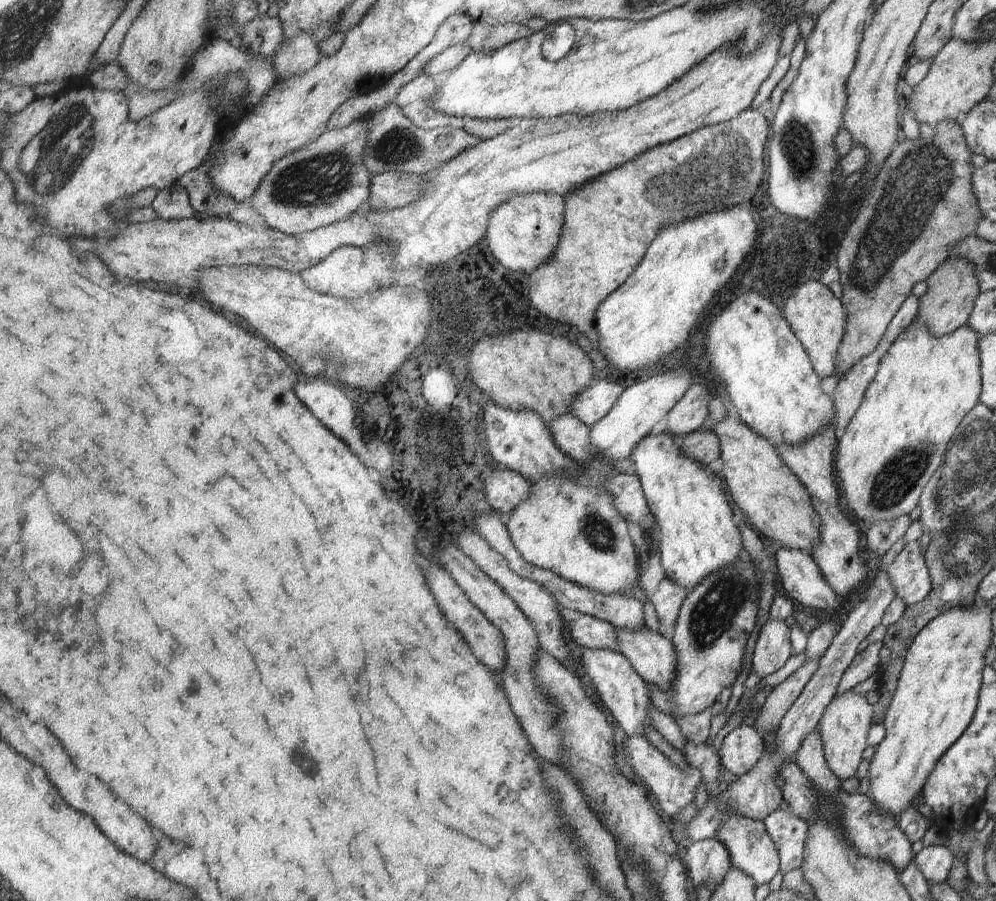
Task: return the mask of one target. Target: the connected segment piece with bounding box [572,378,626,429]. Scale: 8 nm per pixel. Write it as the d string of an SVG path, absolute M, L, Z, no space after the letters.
M595 378L594 385L572 403L572 412L592 429L612 411L625 389L621 384Z

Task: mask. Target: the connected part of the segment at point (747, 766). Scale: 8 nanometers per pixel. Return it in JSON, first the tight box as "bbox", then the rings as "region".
{"bbox":[718,724,764,777],"region":[[[740,724],[722,736],[718,756],[725,770],[740,777],[752,770],[764,749],[761,734],[755,727]]]}

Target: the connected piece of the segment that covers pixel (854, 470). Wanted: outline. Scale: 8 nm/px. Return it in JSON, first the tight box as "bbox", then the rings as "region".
{"bbox":[833,319,980,524],"region":[[[914,319],[886,348],[885,354],[878,360],[874,377],[869,381],[867,388],[863,391],[857,410],[853,413],[853,416],[844,428],[845,433],[836,442],[833,466],[835,466],[836,475],[839,477],[838,486],[840,496],[842,506],[846,512],[859,518],[859,520],[864,520],[866,524],[871,524],[875,521],[889,520],[890,518],[897,518],[901,515],[908,515],[918,505],[918,496],[921,494],[923,487],[927,484],[933,472],[941,464],[943,453],[948,446],[948,442],[952,439],[955,428],[957,428],[957,425],[969,410],[978,403],[980,393],[980,360],[977,350],[978,336],[969,325],[965,324],[949,334],[934,337],[921,319]]]}

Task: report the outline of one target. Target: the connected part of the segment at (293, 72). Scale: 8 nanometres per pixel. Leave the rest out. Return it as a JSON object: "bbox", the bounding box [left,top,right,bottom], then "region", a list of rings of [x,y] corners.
{"bbox":[274,33,323,83],"region":[[[307,33],[285,41],[274,60],[278,82],[285,83],[299,75],[307,75],[323,58],[317,41]]]}

